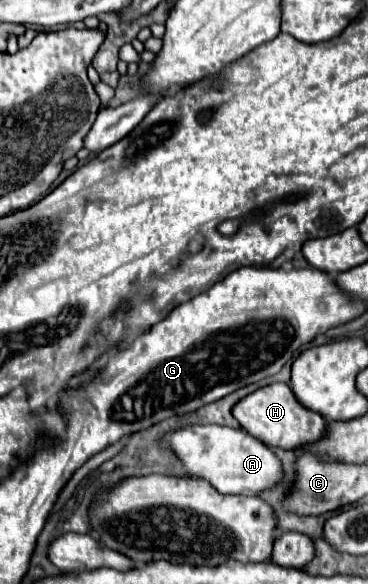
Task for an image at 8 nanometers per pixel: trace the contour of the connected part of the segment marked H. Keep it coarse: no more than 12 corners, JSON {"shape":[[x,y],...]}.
{"shape":[[286,383],[250,393],[232,409],[270,447],[300,451],[328,427]]}

